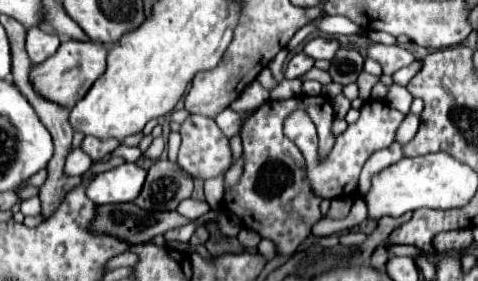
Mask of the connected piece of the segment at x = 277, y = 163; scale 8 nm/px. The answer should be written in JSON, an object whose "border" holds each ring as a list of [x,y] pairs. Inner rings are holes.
{"border":[[[298,95],[286,101],[266,101],[242,127],[244,143],[244,173],[238,183],[226,197],[226,209],[234,211],[242,219],[244,227],[252,227],[260,235],[272,239],[280,255],[292,255],[296,247],[310,235],[310,227],[322,217],[320,203],[322,197],[314,195],[306,175],[306,161],[300,149],[284,135],[284,121],[294,111],[306,111],[320,129],[320,139],[334,139],[332,121],[334,109],[332,101],[326,95]],[[236,203],[236,205],[234,205]],[[240,203],[240,205],[238,205]]]}

